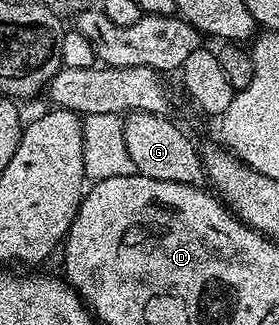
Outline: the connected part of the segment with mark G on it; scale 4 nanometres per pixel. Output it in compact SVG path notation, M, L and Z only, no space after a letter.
M131 111L123 120L126 149L139 174L152 180L174 181L175 183L199 184L205 178L201 152L189 137L166 115L147 111Z

